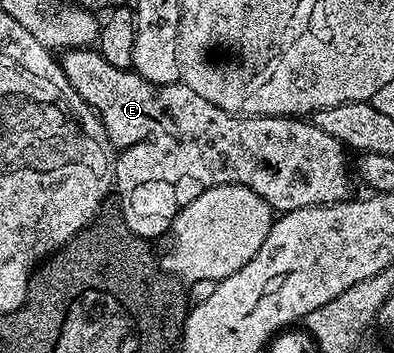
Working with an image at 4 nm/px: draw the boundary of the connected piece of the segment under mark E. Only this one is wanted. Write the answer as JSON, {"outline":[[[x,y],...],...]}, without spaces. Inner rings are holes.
{"outline":[[[88,47],[62,50],[59,55],[59,62],[61,68],[65,70],[67,81],[71,81],[75,93],[79,93],[79,97],[89,107],[89,110],[97,112],[97,118],[101,120],[102,125],[105,127],[105,132],[109,138],[109,146],[115,152],[115,195],[121,198],[119,206],[123,217],[127,221],[127,229],[131,229],[131,233],[135,233],[140,239],[154,241],[153,239],[159,238],[164,231],[166,234],[172,228],[173,218],[187,204],[195,201],[195,197],[199,197],[212,187],[222,187],[223,185],[246,187],[259,197],[263,197],[263,201],[267,201],[267,205],[277,213],[294,211],[295,209],[307,209],[308,207],[326,207],[328,203],[344,203],[346,199],[354,194],[354,180],[351,178],[351,159],[348,159],[350,156],[347,154],[347,149],[339,141],[335,141],[335,137],[330,137],[327,133],[323,133],[323,129],[316,127],[308,118],[286,117],[284,115],[242,115],[224,111],[219,109],[219,105],[211,105],[211,101],[199,97],[199,93],[195,93],[195,89],[191,89],[183,82],[155,85],[132,69],[127,71],[115,69],[115,65],[109,64],[101,56],[100,51]]]}

